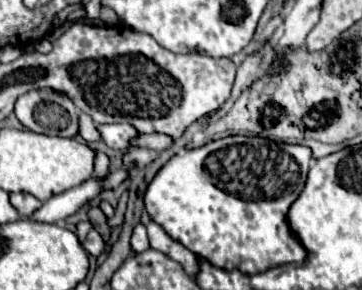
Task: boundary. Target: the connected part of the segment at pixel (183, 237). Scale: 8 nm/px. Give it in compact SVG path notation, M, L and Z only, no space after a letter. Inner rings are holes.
M225 139L211 141L199 149L179 151L157 171L145 191L145 209L151 219L159 223L175 241L183 243L189 251L221 269L261 273L269 267L305 261L307 251L289 231L287 211L307 181L311 149L303 145L277 145L271 155L265 153L261 145L259 155L259 151L249 145L249 159L257 159L259 165L265 165L265 169L273 167L275 173L283 173L283 177L277 175L275 197L243 201L215 187L203 167L205 159L221 147L225 147Z

